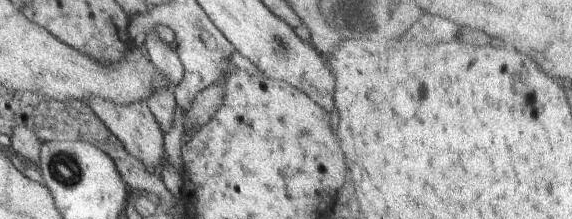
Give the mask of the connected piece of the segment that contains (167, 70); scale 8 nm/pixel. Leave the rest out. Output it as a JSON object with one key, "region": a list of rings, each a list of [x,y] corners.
{"region":[[[155,28],[146,36],[143,45],[147,48],[149,60],[168,80],[169,88],[175,88],[183,80],[184,75],[184,68],[178,53],[171,50],[170,45],[158,37]]]}

